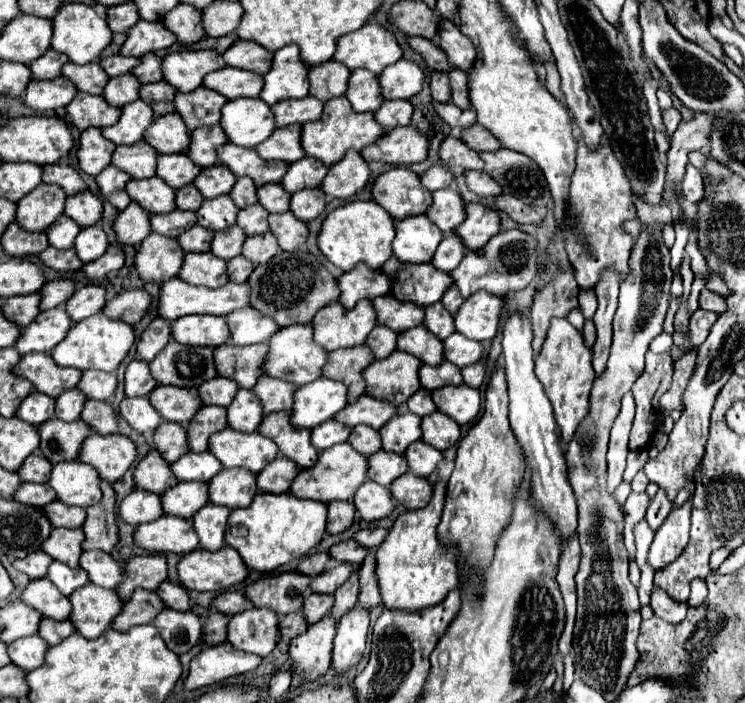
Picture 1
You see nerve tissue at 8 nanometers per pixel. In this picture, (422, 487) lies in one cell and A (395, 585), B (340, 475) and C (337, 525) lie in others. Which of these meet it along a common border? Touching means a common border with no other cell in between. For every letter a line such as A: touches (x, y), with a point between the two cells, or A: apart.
A: touches (426, 503)
B: apart
C: apart

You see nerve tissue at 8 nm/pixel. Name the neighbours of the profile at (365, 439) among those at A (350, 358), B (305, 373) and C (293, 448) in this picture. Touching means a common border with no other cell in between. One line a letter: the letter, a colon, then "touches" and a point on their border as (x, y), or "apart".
A: apart
B: apart
C: apart

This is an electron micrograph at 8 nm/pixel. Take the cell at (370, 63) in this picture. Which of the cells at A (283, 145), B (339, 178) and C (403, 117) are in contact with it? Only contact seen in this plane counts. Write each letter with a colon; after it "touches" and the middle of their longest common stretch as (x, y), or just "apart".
A: apart
B: apart
C: apart

